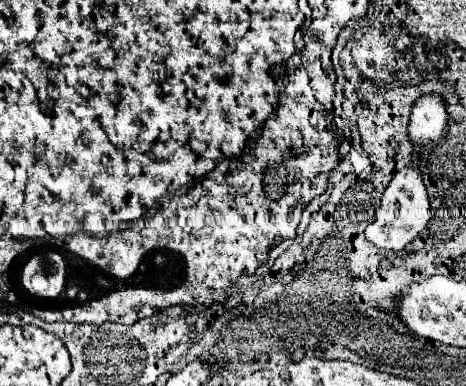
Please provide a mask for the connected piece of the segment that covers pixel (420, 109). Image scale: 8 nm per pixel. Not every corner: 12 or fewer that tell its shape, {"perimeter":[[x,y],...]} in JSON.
{"perimeter":[[424,95],[412,107],[408,135],[424,145],[444,133],[442,97]]}

